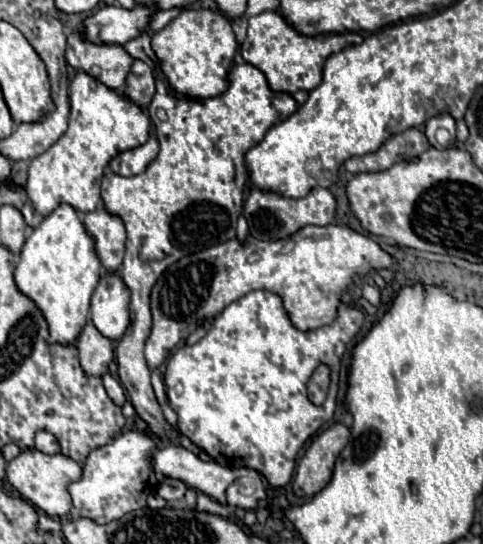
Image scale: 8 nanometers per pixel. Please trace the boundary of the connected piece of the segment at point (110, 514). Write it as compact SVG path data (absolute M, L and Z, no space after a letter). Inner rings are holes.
M128 431L104 445L102 449L94 449L94 453L90 453L82 467L82 477L68 487L78 515L92 519L98 525L106 525L116 519L122 519L130 511L146 507L146 499L152 491L152 469L148 463L152 445L154 441L150 437L138 431Z

